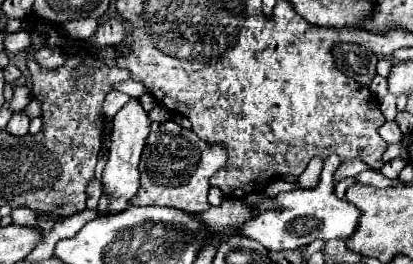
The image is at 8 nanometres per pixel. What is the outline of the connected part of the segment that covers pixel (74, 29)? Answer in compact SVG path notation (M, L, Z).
M78 19L78 21L68 21L62 25L64 33L68 37L74 37L74 39L90 39L96 29L98 29L100 21L98 19Z

